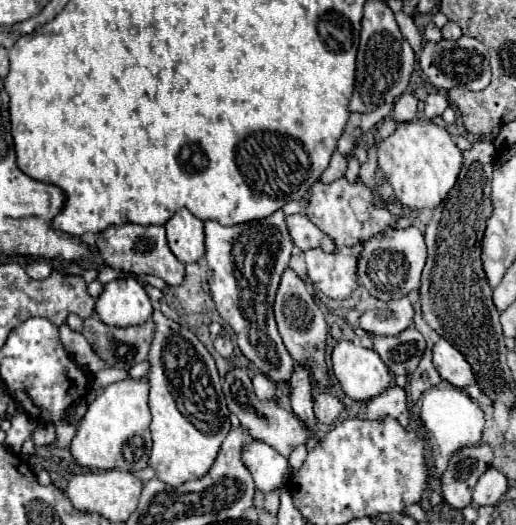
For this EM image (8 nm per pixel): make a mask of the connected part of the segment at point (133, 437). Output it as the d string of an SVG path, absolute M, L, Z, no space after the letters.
M123 379L107 385L97 399L89 405L85 417L79 423L77 435L71 443L75 461L89 469L125 469L139 471L147 467L151 453L151 413L147 407L149 381L147 379Z

